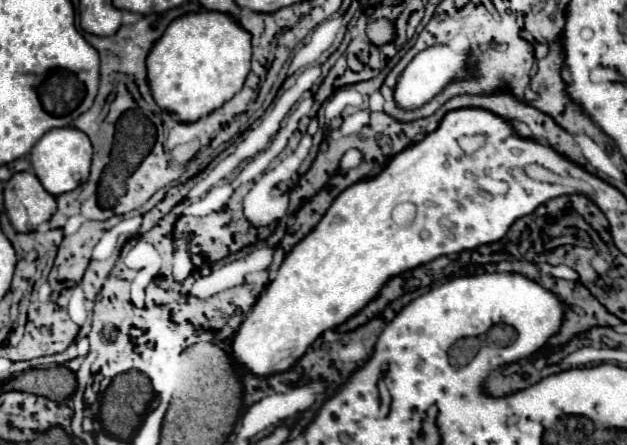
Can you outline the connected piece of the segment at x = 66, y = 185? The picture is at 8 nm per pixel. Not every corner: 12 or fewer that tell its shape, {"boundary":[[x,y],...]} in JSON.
{"boundary":[[76,127],[50,129],[30,165],[54,197],[90,173],[92,145]]}

